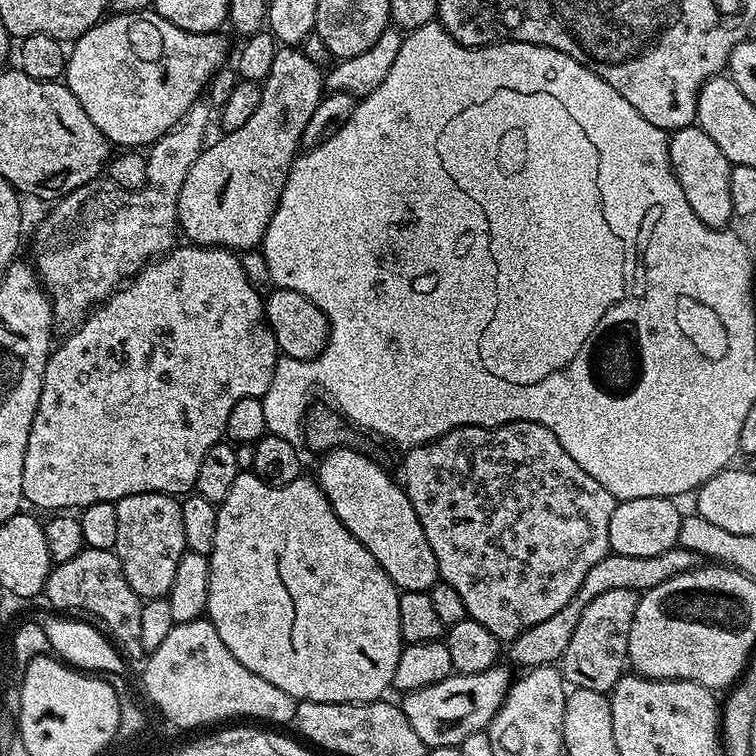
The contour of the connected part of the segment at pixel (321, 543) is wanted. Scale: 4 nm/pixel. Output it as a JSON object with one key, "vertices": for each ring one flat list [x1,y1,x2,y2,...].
{"vertices":[[240,471,234,478,234,486,230,486,230,494,218,505,218,530,214,534,212,555,208,557,210,578,208,579,208,610,207,619,212,621,214,630,218,630,218,638,226,642,226,650,246,666,246,670,254,670,258,678,266,678,266,682,278,686,278,690,286,690,296,701,309,700,319,704,371,704,379,701,384,691,392,688,394,670,398,670,400,650,404,647,402,630,398,622,398,602,401,589,374,562,374,554,342,526,338,514,330,506,326,494,320,489,315,479,301,478,279,488,267,484,257,478,252,471]]}

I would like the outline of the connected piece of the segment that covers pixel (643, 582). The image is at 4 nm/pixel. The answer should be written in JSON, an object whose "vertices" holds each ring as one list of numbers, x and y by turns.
{"vertices":[[674,547,666,550,662,554,654,554,651,558,630,558,630,554,618,554,609,551,602,562,594,562,590,574,582,578,582,586,578,586,578,594,558,610,558,614,550,614,546,622,538,622,538,626,530,626,522,634,518,634,507,645,506,656,513,665,520,667,520,670,537,668,543,664,555,665,563,661,566,646,570,646,570,637,578,626,578,618,582,618,582,610,598,598,598,594,606,594,606,590,634,590,638,594,649,592,654,586,662,586,670,578,678,574,688,572,697,567,698,557,695,552,686,550,682,547]]}

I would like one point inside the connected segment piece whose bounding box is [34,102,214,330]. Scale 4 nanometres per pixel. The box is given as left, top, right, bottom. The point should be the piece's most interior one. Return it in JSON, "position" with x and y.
{"position":[94,239]}

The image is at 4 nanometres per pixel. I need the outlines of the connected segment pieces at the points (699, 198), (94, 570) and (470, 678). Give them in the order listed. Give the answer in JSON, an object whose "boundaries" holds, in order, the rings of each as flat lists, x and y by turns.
{"boundaries":[[[699,126,679,128,671,133,668,141,668,153,674,174,682,186,682,194,686,194,686,202,690,202,690,210,698,214,701,222,711,228,728,228,734,220,732,203,730,202,730,174,734,167,718,150,714,138,706,134]],[[84,547,70,558,70,562,53,567,42,596,48,599,49,609,60,614,78,614,79,619,96,627,115,644,126,661,139,661,145,655,142,646,142,601,134,590,130,590,130,582,126,582,126,574,122,574,122,562,115,551]],[[497,662,478,674,453,674,434,686,422,686,413,692,403,693,398,707,406,714,406,722,414,726,414,734,422,738,427,748,458,746,462,738,482,732,508,697,510,687,509,665]]]}

